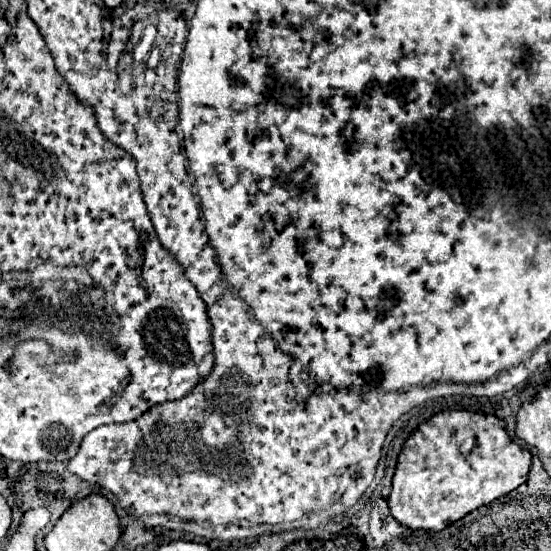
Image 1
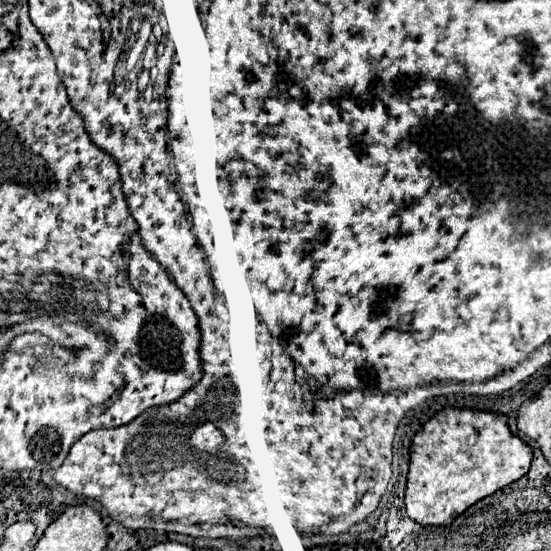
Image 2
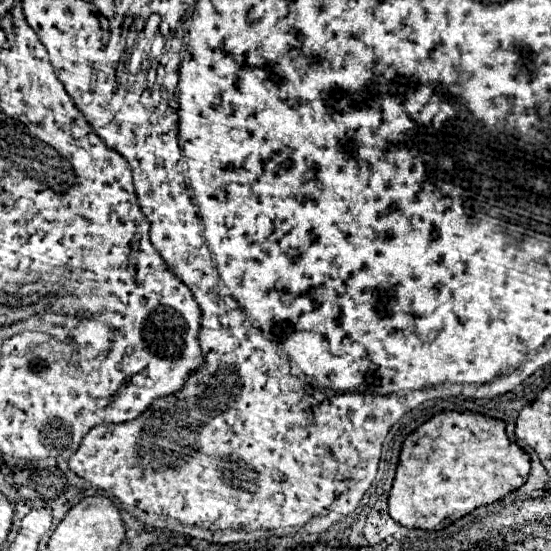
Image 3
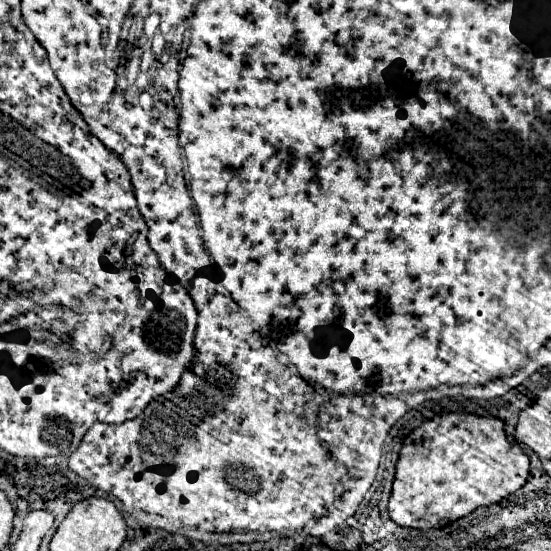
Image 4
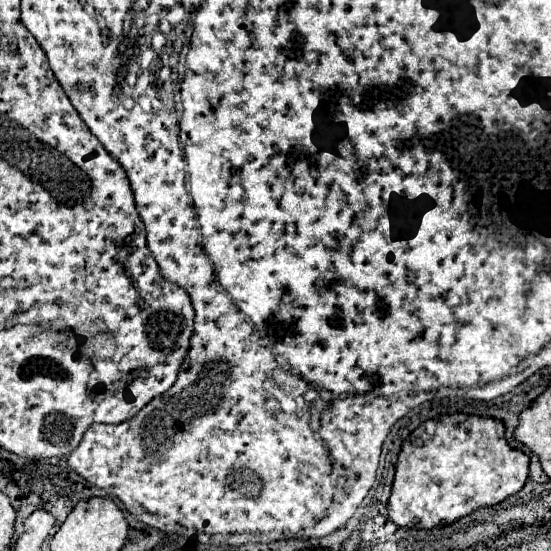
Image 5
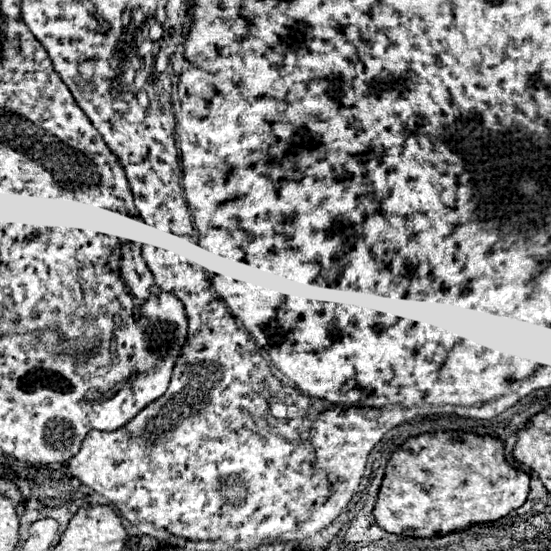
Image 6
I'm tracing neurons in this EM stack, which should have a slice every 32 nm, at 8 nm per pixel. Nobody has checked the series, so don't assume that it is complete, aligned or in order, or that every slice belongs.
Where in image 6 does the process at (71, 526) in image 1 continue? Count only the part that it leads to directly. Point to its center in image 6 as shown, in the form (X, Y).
(95, 541)

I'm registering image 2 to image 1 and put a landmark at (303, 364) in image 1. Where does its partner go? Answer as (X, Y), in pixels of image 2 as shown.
(305, 366)

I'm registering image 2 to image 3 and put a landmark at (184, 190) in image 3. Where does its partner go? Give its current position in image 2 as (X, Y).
(170, 187)

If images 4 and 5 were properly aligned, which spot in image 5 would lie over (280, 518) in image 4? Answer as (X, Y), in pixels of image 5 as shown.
(280, 518)

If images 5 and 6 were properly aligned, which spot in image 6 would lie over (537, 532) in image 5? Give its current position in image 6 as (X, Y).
(539, 548)

